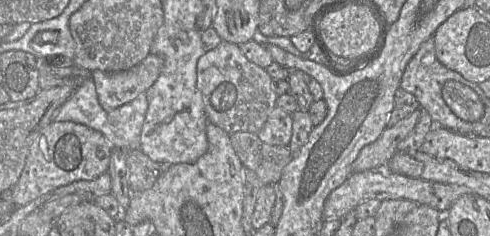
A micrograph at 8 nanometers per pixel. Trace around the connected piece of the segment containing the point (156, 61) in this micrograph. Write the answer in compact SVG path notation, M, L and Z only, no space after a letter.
M149 54L134 67L119 72L94 70L91 78L95 84L99 104L111 110L131 102L155 83L164 65L162 56Z

